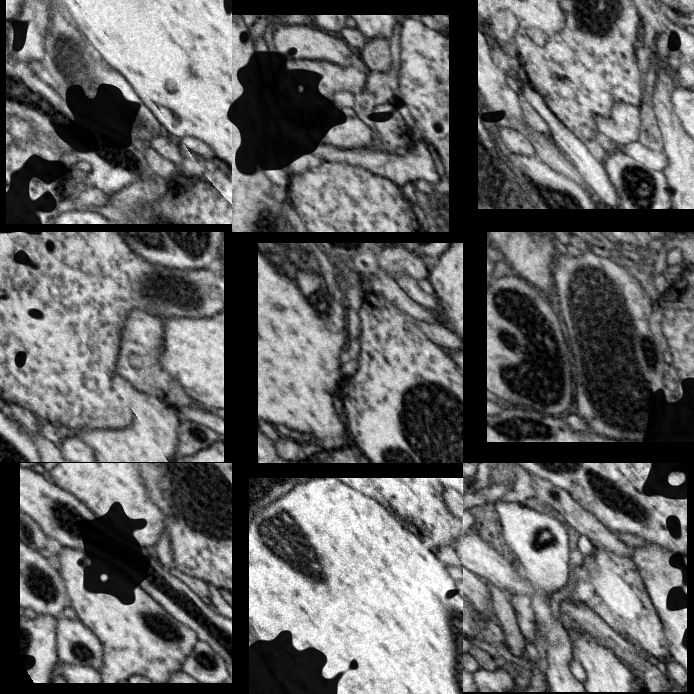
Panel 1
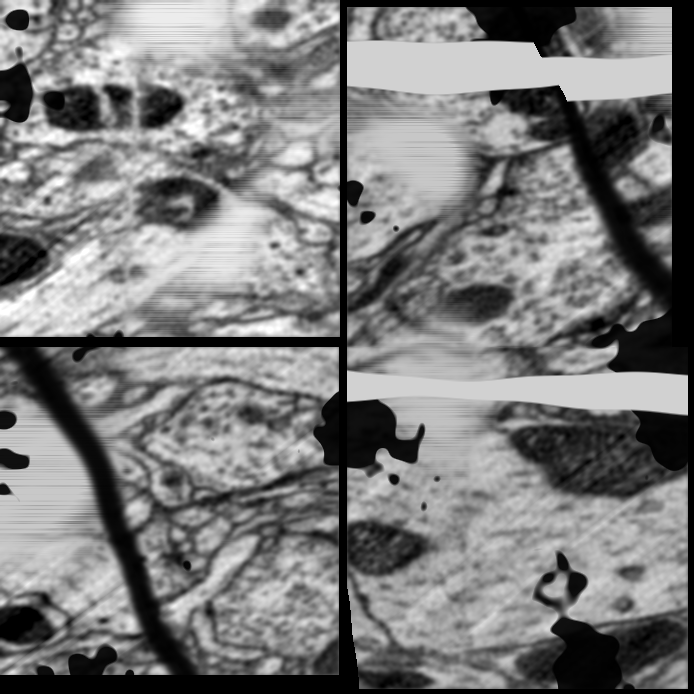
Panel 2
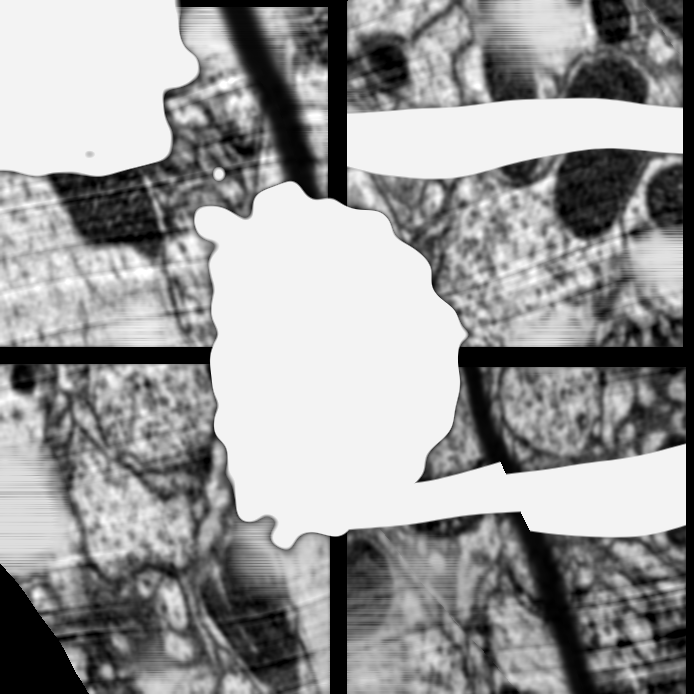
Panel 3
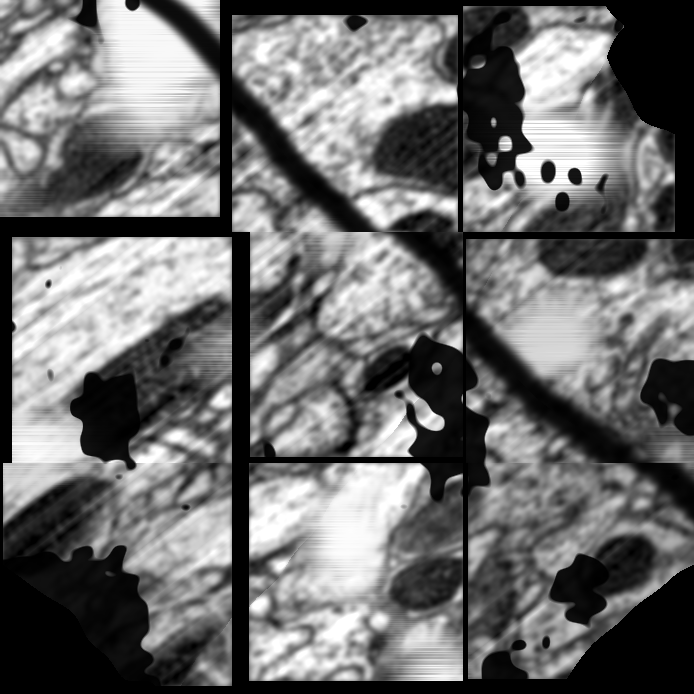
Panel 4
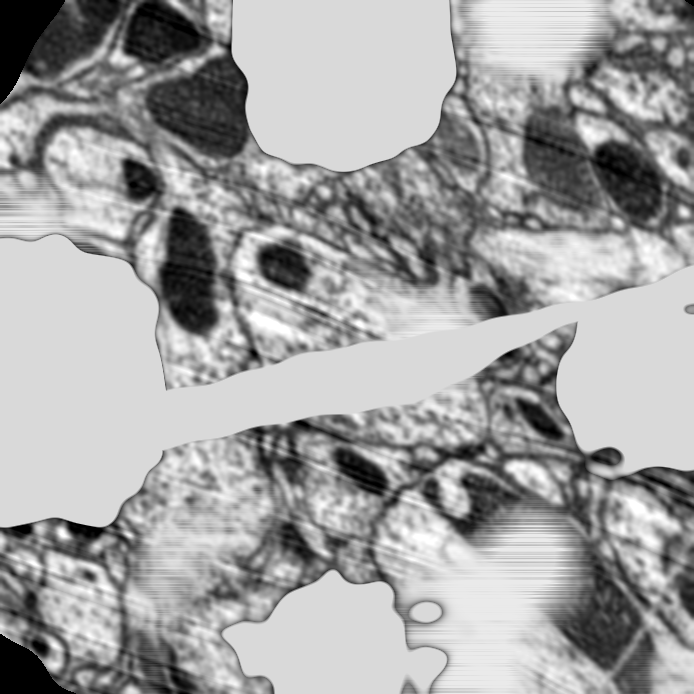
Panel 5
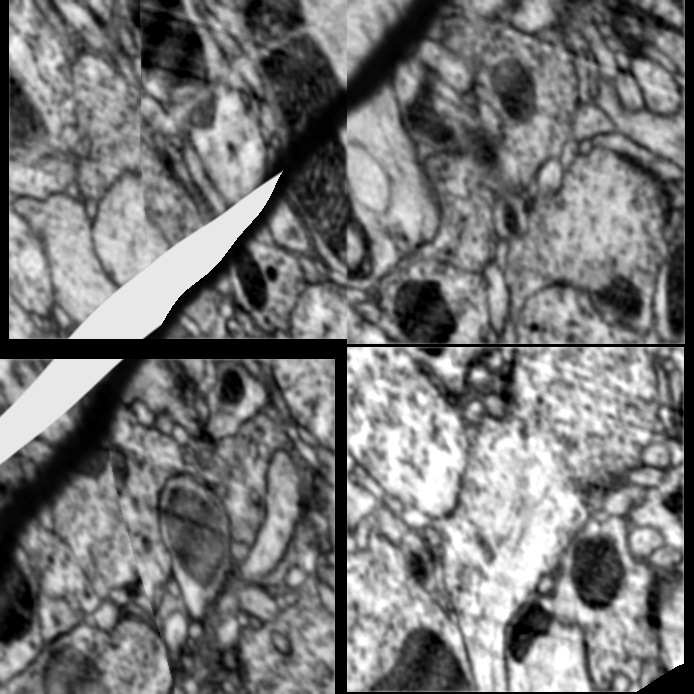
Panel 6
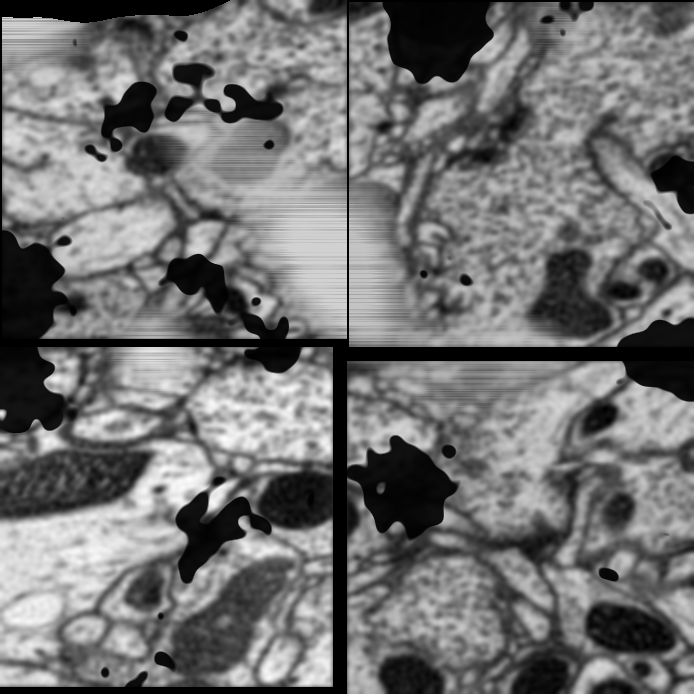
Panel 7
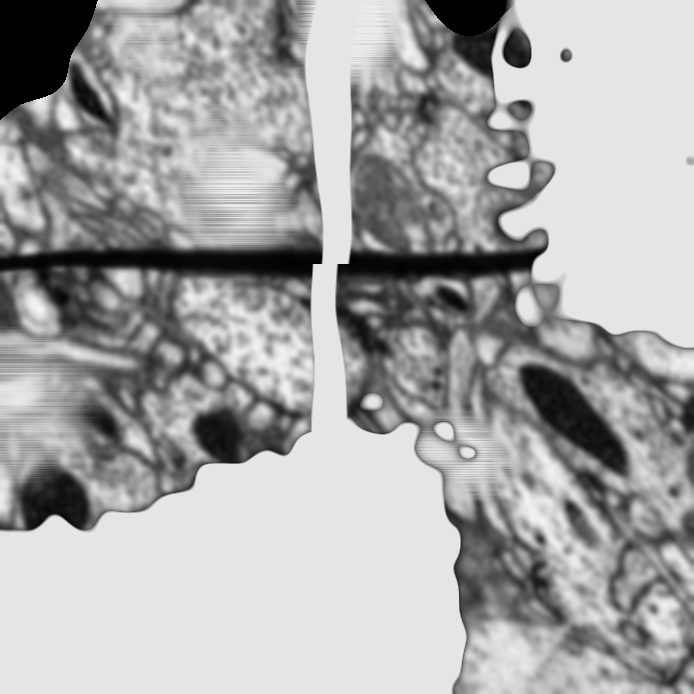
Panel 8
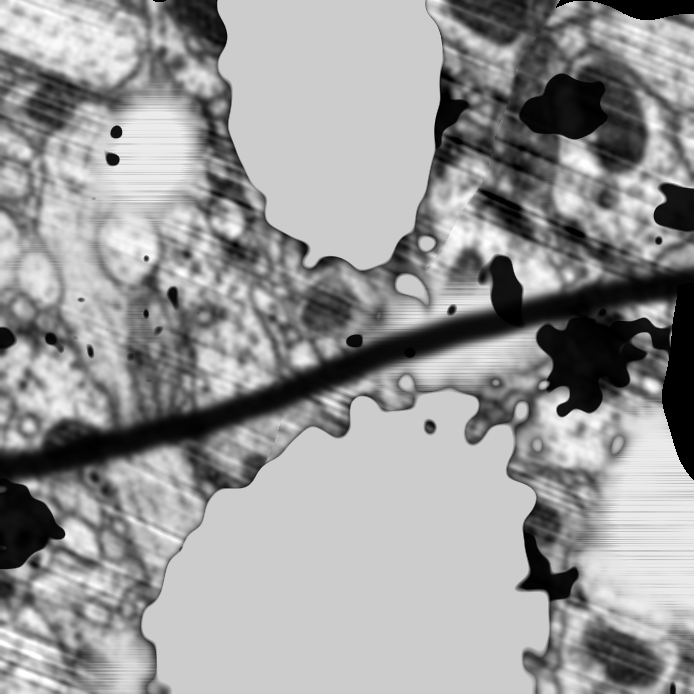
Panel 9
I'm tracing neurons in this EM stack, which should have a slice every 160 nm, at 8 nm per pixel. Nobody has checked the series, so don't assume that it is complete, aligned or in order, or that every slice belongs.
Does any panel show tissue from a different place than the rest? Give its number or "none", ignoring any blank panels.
9

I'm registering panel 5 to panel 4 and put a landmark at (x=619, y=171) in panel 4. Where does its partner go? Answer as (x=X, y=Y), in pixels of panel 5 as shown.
(x=133, y=97)

